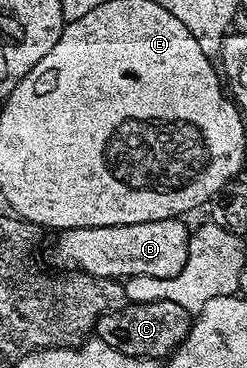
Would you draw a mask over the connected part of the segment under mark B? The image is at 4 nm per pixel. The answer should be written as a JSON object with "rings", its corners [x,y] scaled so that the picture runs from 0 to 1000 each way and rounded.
{"rings":[[[729,592],[660,601],[579,601],[563,611],[433,611],[429,617],[308,617],[283,628],[243,630],[231,647],[231,715],[263,731],[381,747],[405,758],[510,761],[530,753],[628,753],[672,758],[709,753],[757,720],[765,685],[769,620],[749,620]]]}

